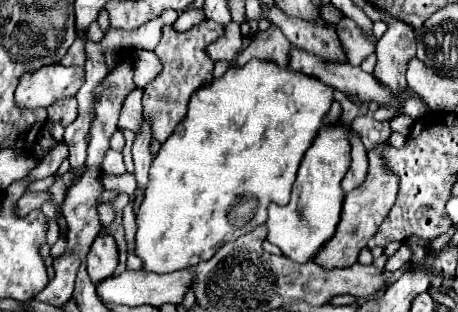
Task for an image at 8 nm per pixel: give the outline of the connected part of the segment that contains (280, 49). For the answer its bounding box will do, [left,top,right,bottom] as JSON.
[236,26,290,68]

